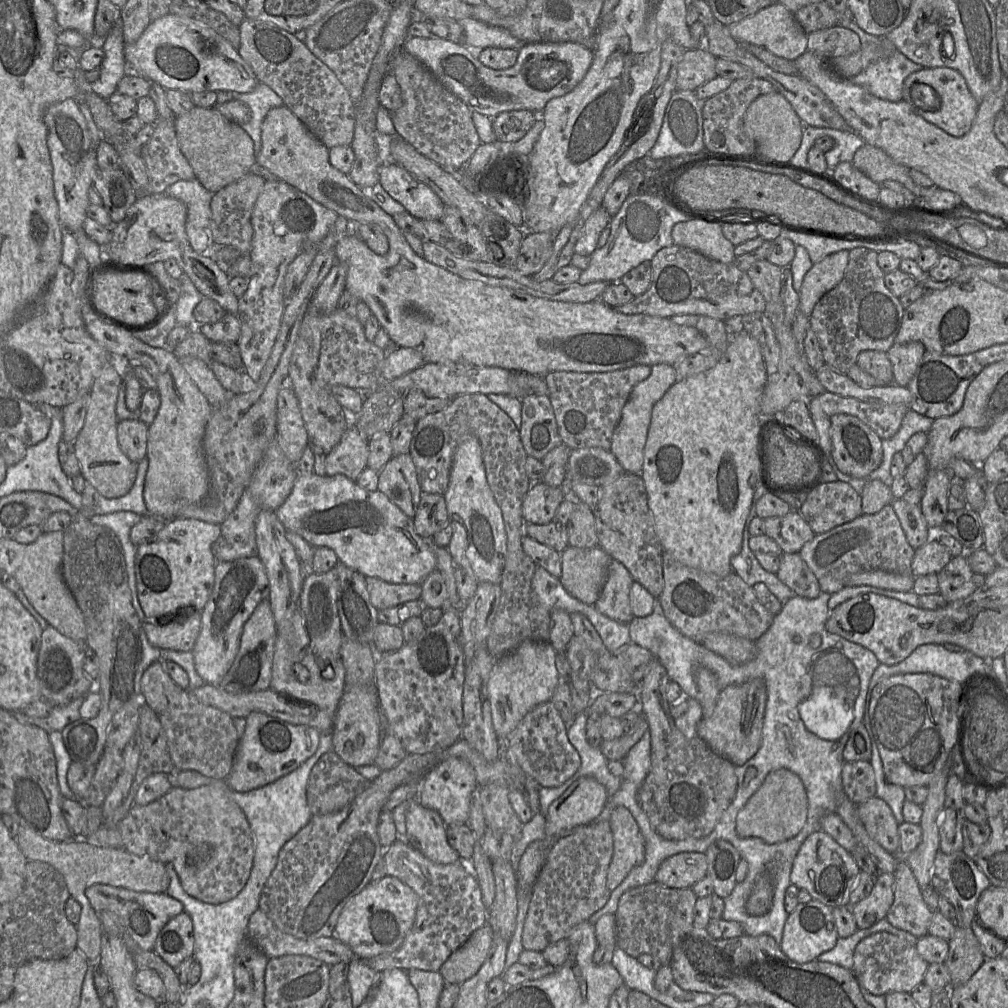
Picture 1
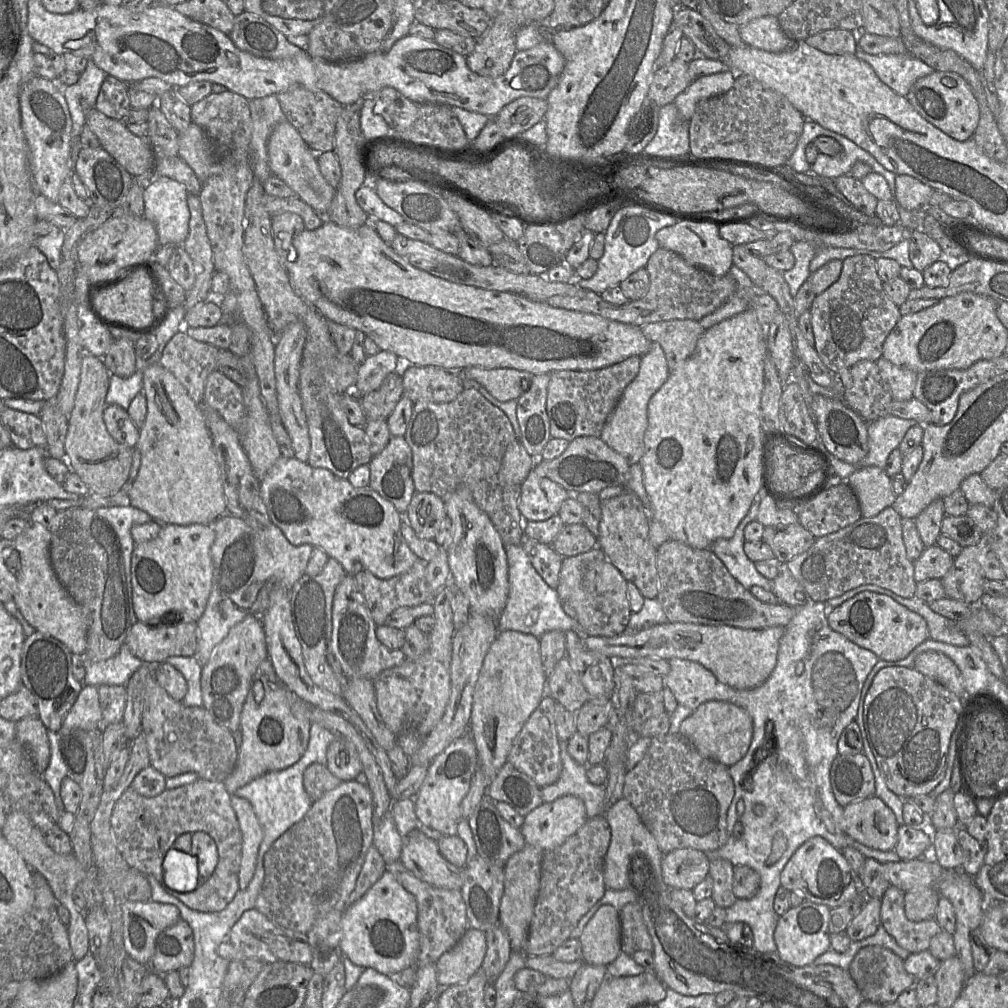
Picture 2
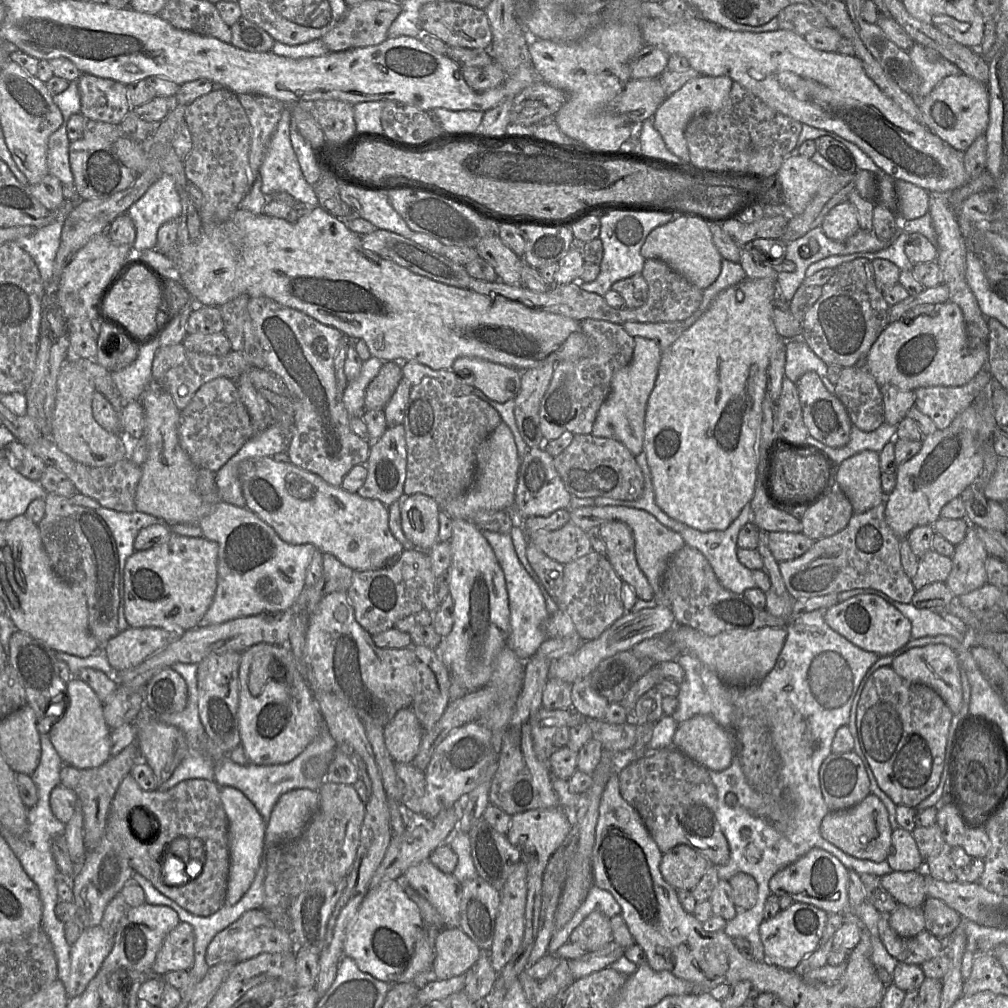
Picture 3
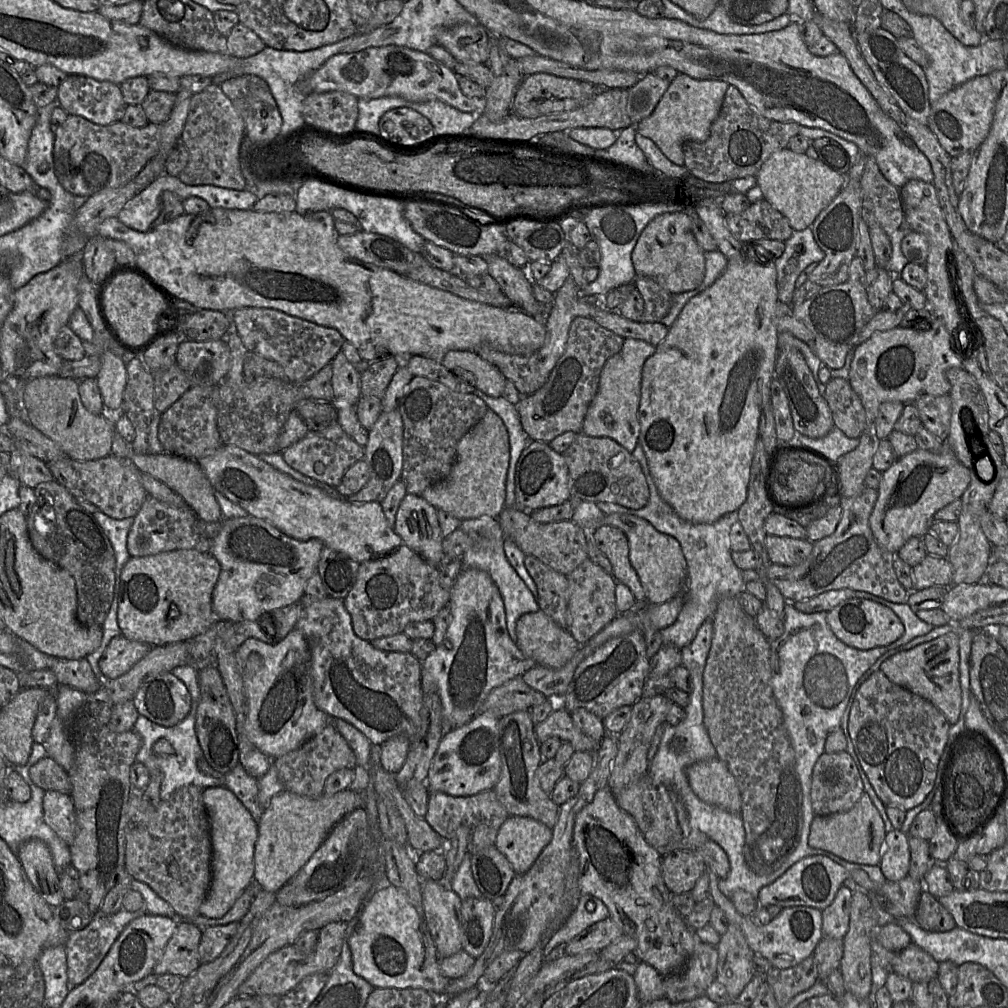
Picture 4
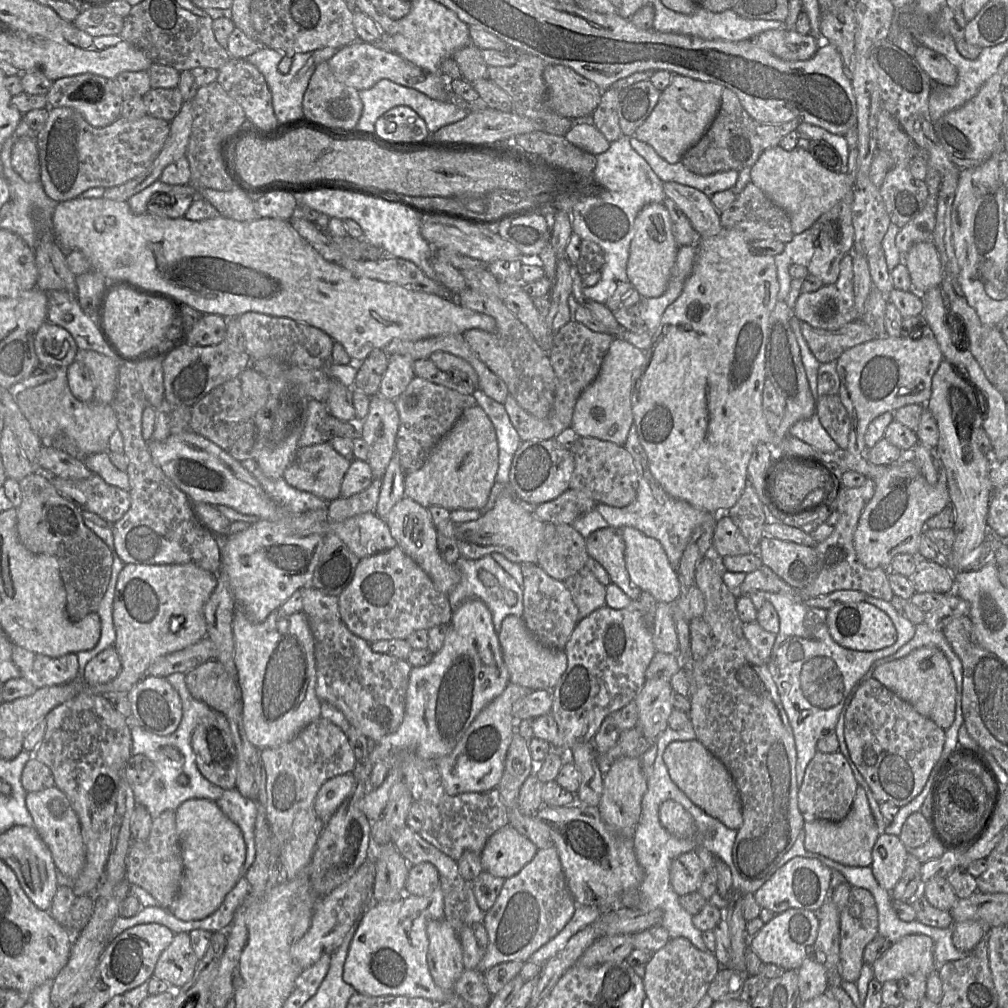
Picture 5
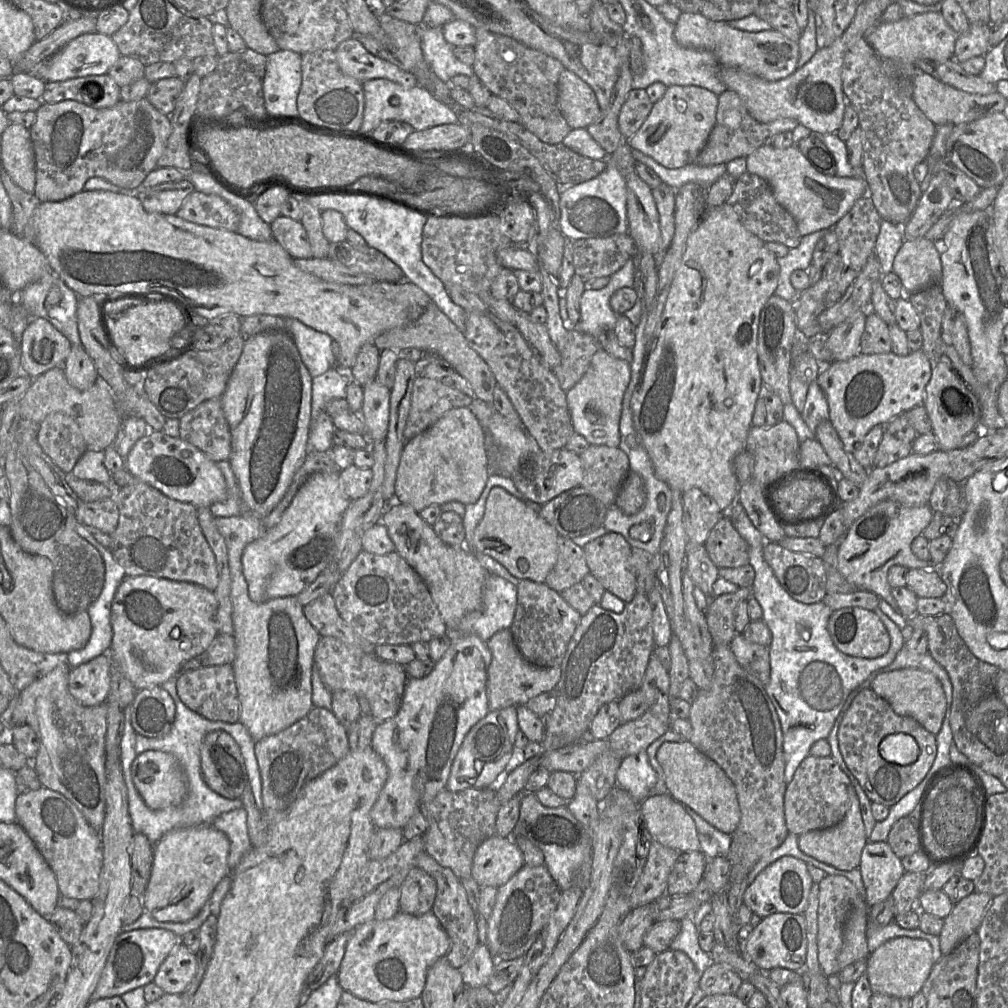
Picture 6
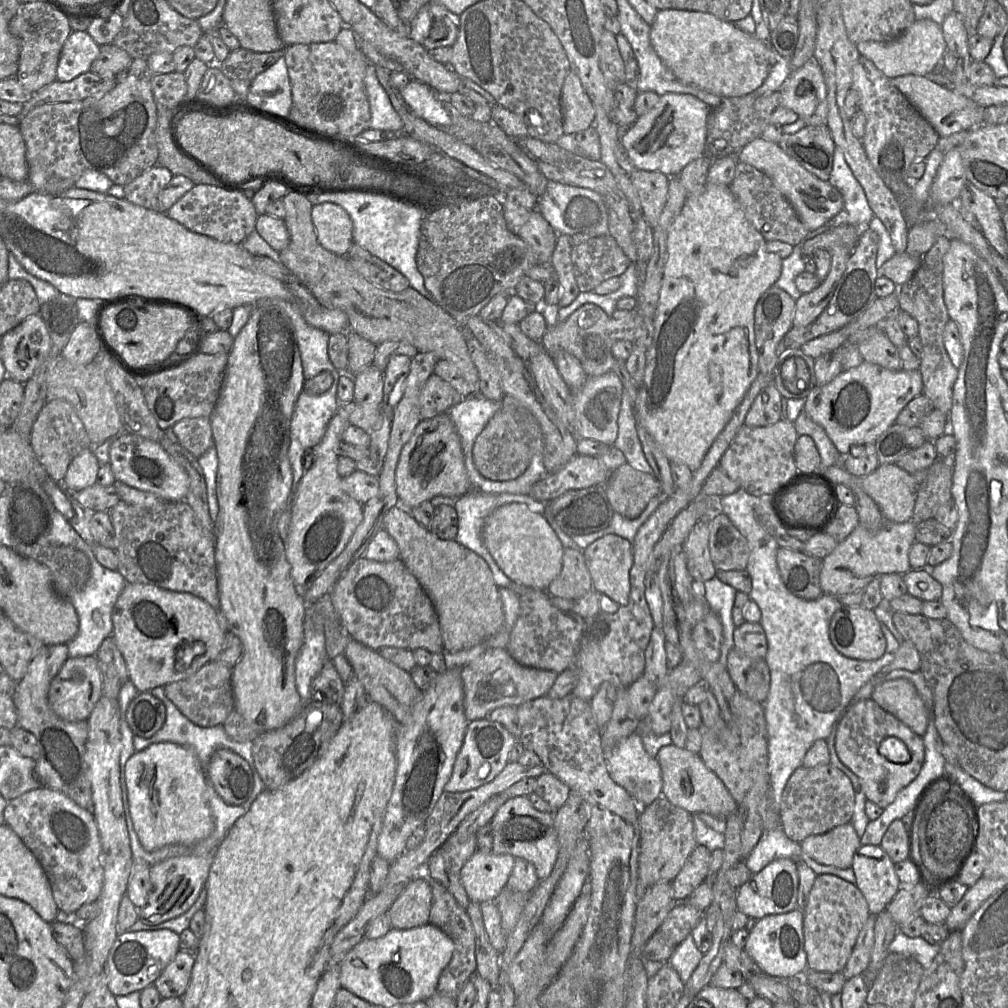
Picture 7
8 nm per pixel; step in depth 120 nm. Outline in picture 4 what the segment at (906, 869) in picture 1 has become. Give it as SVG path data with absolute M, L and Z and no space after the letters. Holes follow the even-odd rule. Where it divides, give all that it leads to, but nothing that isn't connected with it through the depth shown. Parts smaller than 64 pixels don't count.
M910 943L896 954L891 971L916 983L936 977L939 964L929 953Z

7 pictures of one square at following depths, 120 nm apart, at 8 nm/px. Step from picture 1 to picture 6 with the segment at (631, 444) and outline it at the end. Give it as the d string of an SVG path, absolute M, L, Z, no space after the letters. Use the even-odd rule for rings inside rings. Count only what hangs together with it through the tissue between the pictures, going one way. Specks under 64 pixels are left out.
M603 348L594 354L583 377L566 392L574 432L595 445L618 447L621 440L619 421L625 390L630 382L630 363L613 357Z

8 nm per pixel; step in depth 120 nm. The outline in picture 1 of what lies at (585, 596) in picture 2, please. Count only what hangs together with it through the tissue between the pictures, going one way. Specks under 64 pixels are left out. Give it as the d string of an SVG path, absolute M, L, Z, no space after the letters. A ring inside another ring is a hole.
M611 559L605 582L594 607L603 615L621 623L629 624L633 619L630 606L630 589L633 578L619 561Z

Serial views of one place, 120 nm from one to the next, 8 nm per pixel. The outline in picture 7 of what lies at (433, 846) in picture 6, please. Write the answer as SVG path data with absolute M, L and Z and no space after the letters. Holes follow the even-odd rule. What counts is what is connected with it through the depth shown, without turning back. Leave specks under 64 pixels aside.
M454 832L434 852L426 867L426 878L442 884L465 910L470 899L460 879L460 872L466 862L477 851L476 833L471 834L463 842L458 842Z

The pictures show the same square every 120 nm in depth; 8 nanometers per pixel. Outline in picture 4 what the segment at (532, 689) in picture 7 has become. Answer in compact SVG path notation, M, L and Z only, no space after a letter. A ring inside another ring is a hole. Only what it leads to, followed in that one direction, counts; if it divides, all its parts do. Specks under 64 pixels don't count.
M541 610L519 617L515 643L536 665L555 669L564 666L580 646L568 629L560 627Z

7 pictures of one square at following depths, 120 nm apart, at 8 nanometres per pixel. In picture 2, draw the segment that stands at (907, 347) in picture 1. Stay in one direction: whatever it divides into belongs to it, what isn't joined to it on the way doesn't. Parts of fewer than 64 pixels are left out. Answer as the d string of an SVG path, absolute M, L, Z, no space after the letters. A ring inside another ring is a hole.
M882 356L875 362L881 377L890 388L893 400L906 401L913 397L918 375L916 371L897 366Z

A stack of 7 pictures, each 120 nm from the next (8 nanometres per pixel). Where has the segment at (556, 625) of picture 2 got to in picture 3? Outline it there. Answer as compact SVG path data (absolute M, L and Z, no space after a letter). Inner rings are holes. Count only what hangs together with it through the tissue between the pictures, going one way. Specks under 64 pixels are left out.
M481 530L481 532L492 547L505 576L510 609L510 634L507 639L507 646L525 662L548 639L544 632L544 622L550 616L546 601L538 584L521 564L511 536L507 533L496 533L489 530Z

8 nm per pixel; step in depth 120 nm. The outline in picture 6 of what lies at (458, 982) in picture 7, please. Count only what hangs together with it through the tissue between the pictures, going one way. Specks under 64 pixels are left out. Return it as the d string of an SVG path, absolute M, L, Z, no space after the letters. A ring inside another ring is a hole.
M425 851L416 858L415 866L427 872L436 881L436 896L431 911L450 940L450 949L446 958L452 967L459 969L470 959L479 944L476 916L468 902L466 891L451 869L439 865Z

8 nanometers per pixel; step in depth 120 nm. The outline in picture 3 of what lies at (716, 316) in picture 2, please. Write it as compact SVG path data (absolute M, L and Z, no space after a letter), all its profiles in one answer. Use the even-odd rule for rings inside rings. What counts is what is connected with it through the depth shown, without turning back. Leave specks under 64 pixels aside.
M723 259L721 263L721 272L718 278L709 287L703 290L700 307L690 317L682 321L684 327L689 328L692 326L709 308L710 304L720 292L739 284L745 279L747 279L746 273L739 263Z

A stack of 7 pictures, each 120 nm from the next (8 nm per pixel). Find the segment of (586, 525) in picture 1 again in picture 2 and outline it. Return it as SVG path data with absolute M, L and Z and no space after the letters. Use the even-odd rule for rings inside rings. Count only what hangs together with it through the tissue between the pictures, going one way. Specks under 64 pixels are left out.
M583 524L564 525L551 543L562 557L573 557L588 552L598 544L598 539Z

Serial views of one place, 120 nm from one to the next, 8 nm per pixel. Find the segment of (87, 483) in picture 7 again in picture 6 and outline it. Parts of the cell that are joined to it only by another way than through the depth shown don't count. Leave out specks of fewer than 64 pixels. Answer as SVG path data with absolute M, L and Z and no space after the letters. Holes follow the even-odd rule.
M88 448L77 461L71 473L82 480L105 484L115 493L117 489L120 489L104 465L104 451Z

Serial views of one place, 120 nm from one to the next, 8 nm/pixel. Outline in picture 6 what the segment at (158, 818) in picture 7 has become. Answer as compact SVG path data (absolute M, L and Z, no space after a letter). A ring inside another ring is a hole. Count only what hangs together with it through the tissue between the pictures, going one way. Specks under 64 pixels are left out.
M145 751L131 764L131 778L145 804L154 810L180 804L187 794L187 783L178 760L162 751Z

